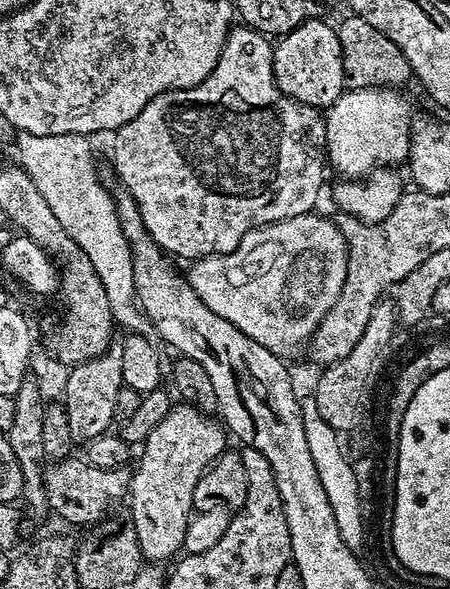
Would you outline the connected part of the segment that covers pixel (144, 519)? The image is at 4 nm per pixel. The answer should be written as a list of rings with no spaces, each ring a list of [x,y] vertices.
[[[172,406],[168,415],[146,432],[139,464],[135,473],[130,474],[133,536],[140,542],[144,560],[152,564],[166,564],[166,559],[174,560],[184,550],[187,526],[193,518],[193,489],[197,489],[197,481],[201,481],[208,467],[225,450],[225,444],[215,439],[213,432],[203,431],[207,419],[208,416],[195,407]]]

